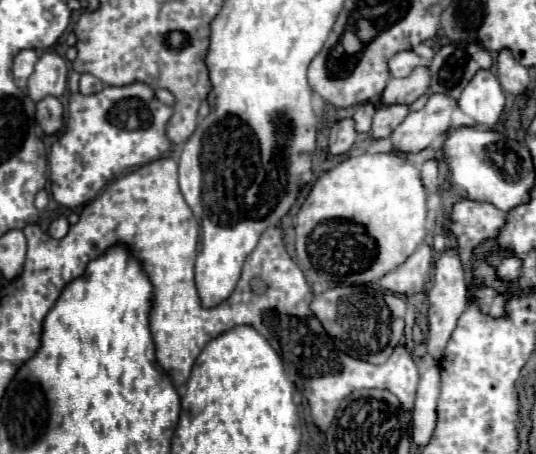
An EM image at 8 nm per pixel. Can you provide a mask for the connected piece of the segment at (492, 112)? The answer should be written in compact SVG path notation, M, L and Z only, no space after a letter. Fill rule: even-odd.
M480 70L462 90L458 108L478 126L492 128L504 112L504 92L496 74L490 70Z

